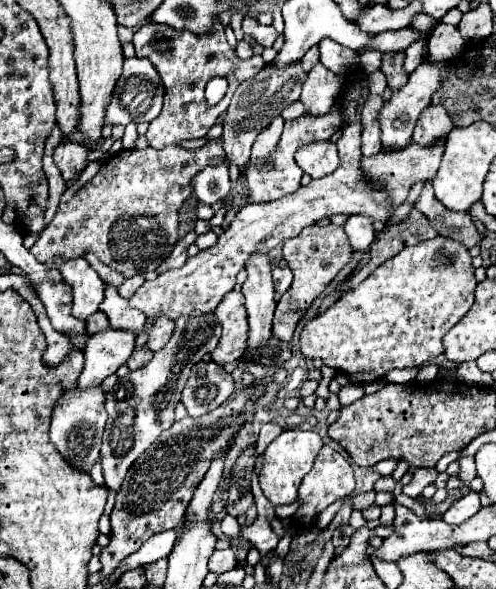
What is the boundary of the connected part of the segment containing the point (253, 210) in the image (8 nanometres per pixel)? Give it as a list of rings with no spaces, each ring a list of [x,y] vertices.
[[[351,77],[347,87],[341,93],[341,99],[345,103],[343,119],[345,127],[341,129],[341,139],[337,141],[341,167],[323,179],[311,181],[307,187],[299,187],[297,193],[287,195],[283,199],[277,199],[273,203],[261,203],[261,205],[245,205],[237,215],[235,221],[219,235],[217,243],[209,249],[199,251],[195,257],[189,257],[187,263],[181,269],[171,269],[161,273],[153,281],[145,281],[143,287],[131,297],[133,307],[143,311],[147,317],[169,317],[177,319],[181,315],[187,315],[191,311],[203,311],[211,313],[217,309],[225,293],[229,293],[235,287],[237,273],[245,267],[245,259],[253,251],[269,253],[275,245],[297,237],[303,227],[313,225],[315,221],[323,217],[331,217],[337,213],[345,215],[367,215],[377,221],[383,221],[385,225],[393,223],[391,209],[391,195],[385,189],[375,189],[369,179],[363,175],[361,169],[361,109],[367,101],[369,89],[367,89],[367,77]]]

